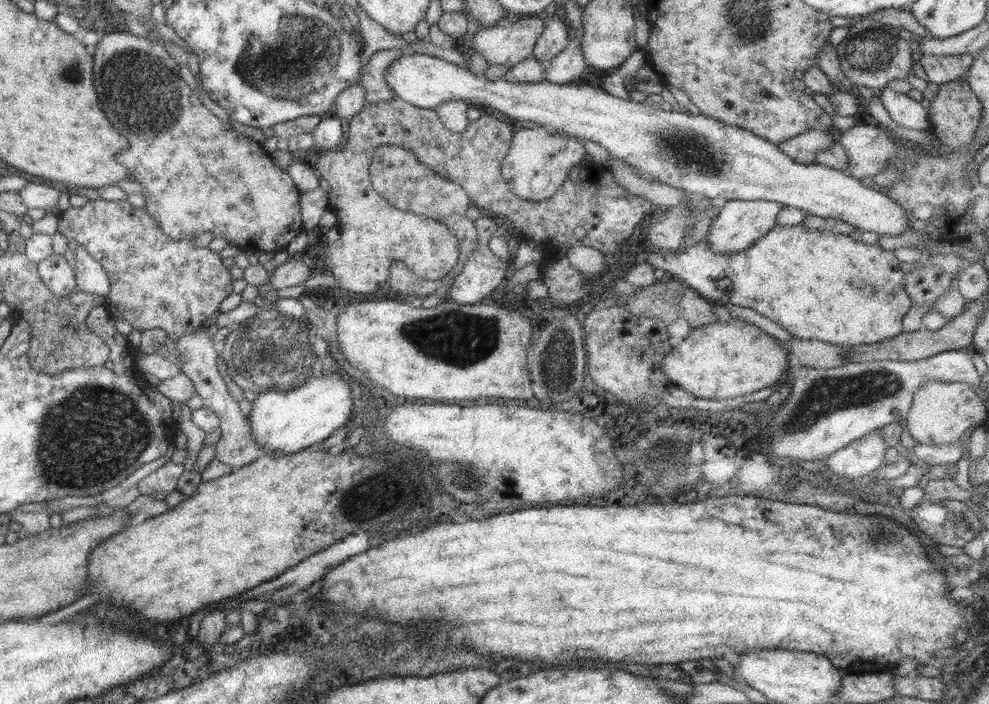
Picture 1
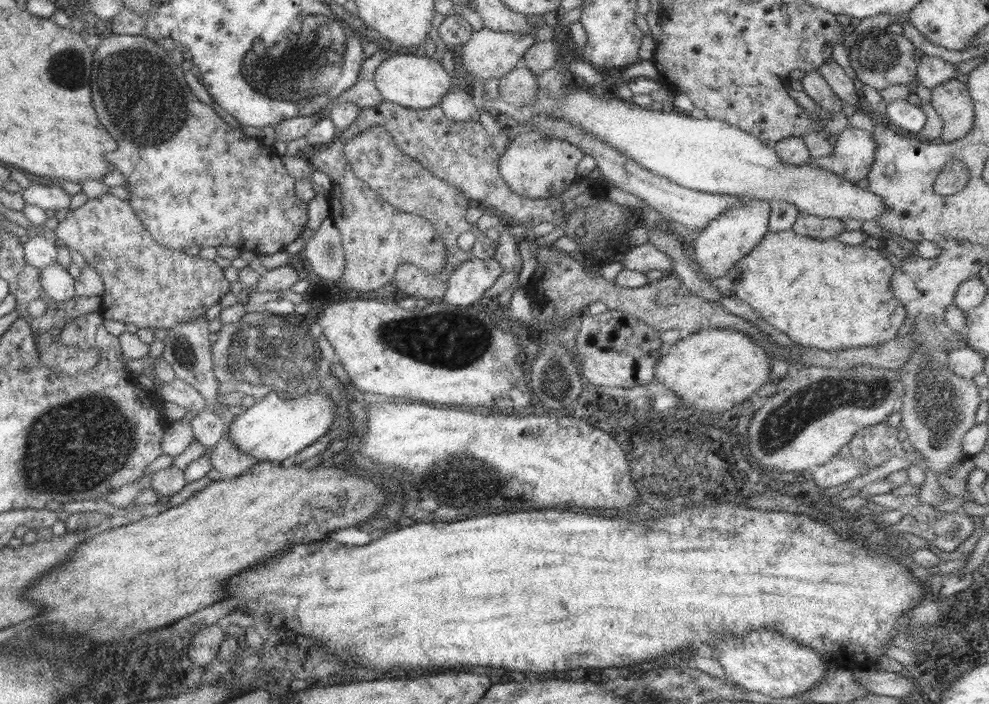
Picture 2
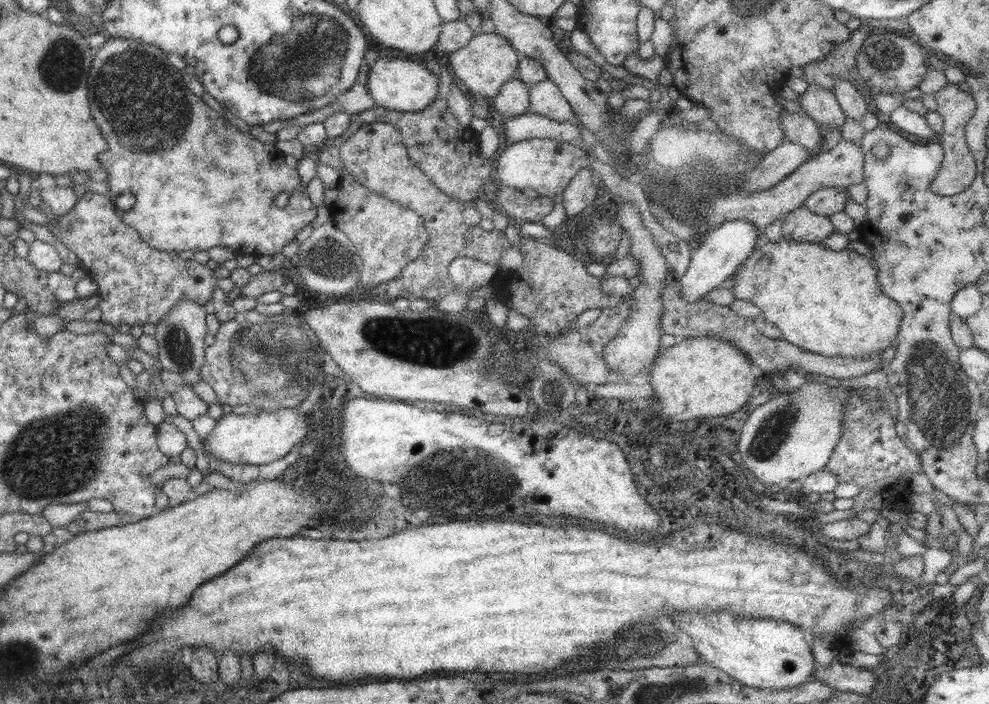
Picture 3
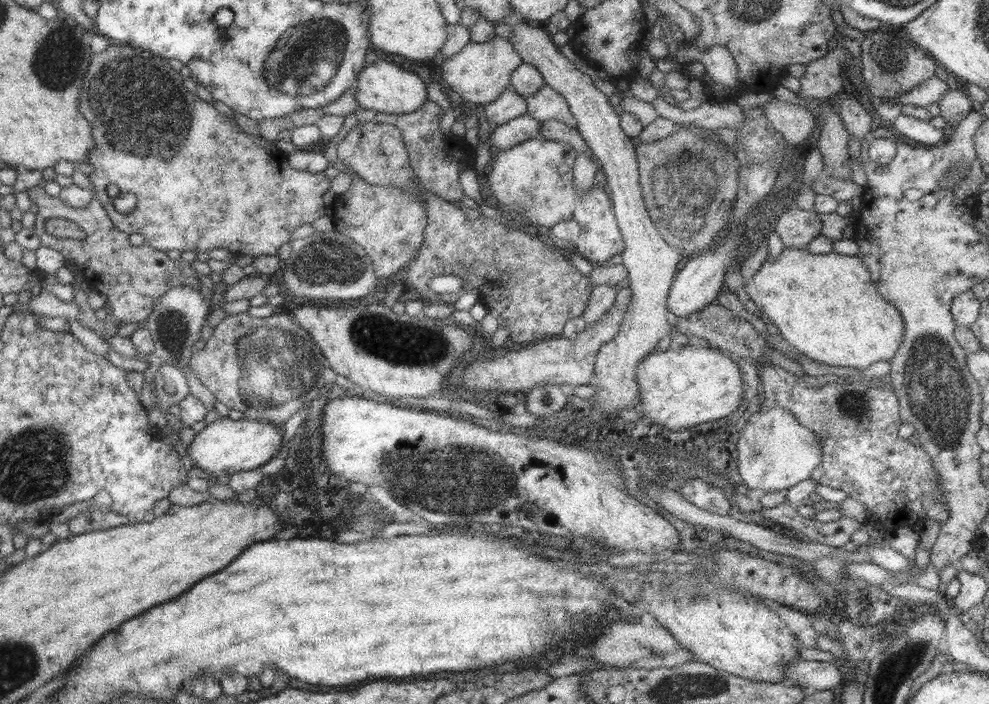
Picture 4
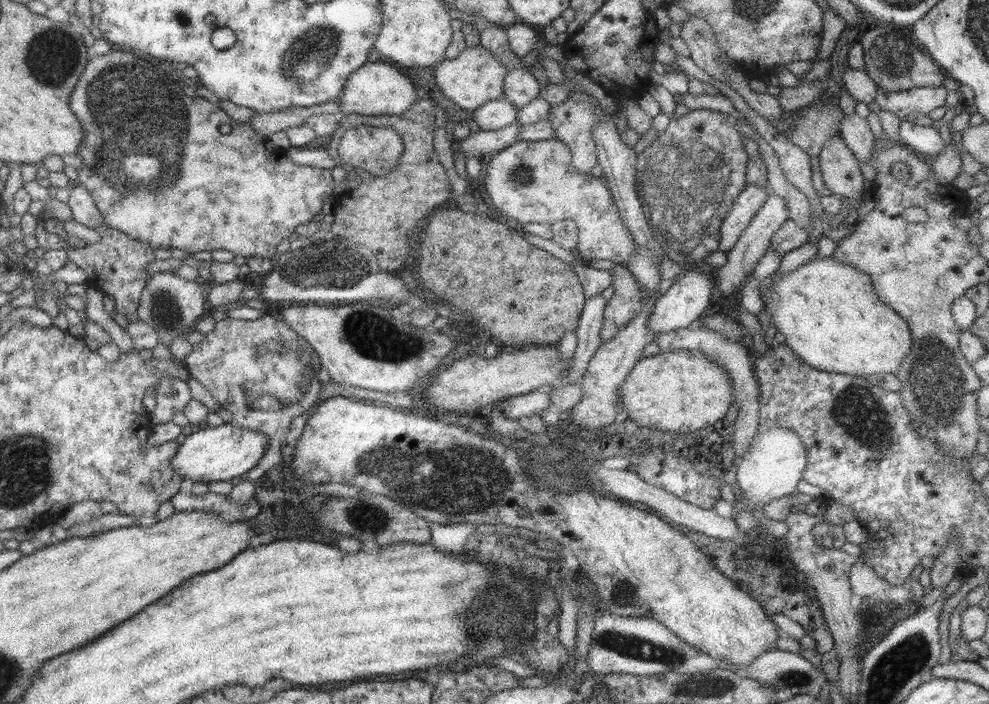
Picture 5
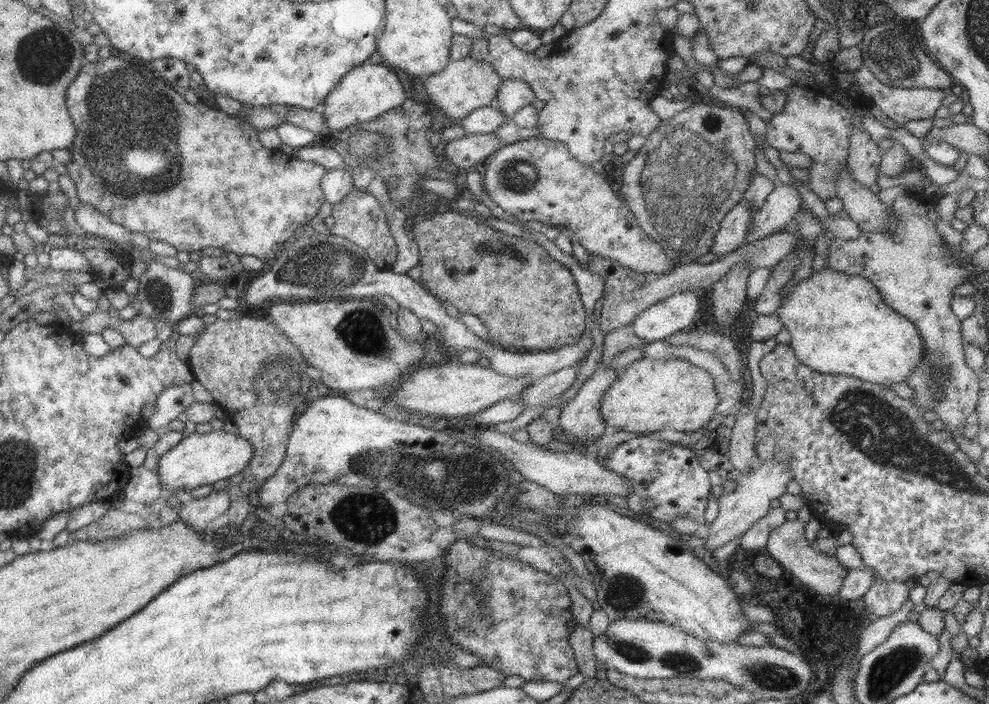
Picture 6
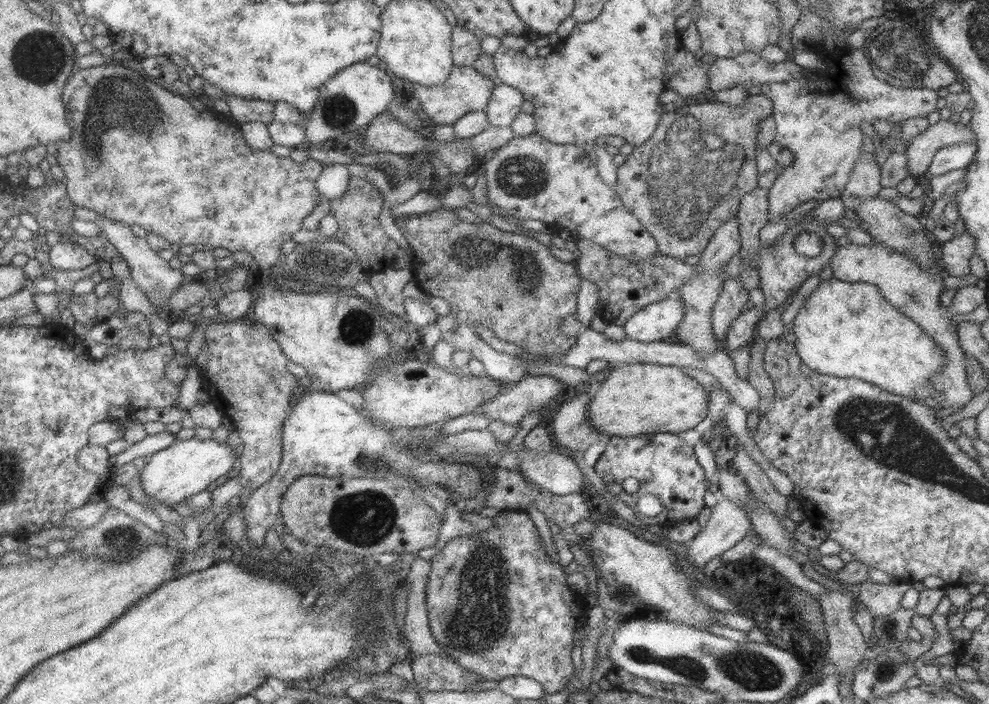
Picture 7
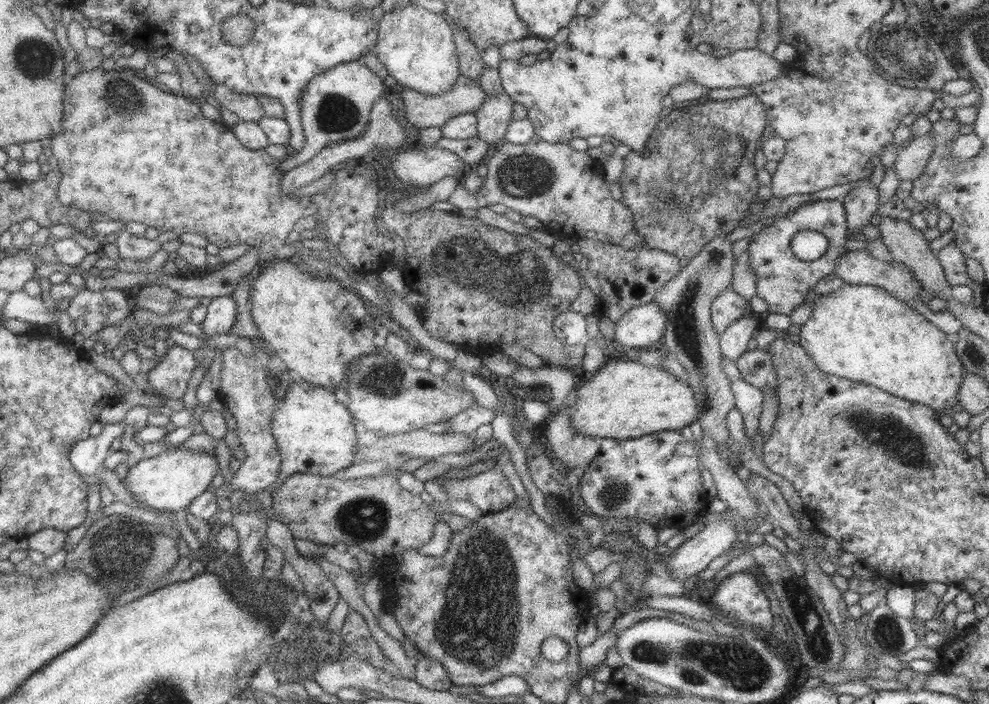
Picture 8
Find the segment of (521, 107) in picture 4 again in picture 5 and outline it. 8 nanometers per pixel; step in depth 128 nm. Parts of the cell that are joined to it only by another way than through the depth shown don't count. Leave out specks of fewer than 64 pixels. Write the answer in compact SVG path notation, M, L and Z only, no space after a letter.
M500 98L479 106L472 111L472 115L482 131L495 131L514 123L518 110L519 108L506 98Z

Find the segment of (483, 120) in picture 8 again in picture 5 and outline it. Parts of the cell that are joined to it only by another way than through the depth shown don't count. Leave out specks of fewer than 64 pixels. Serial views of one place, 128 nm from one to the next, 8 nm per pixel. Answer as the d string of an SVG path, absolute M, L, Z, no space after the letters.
M520 68L508 72L503 87L503 98L518 108L532 102L542 92L540 81L529 70Z

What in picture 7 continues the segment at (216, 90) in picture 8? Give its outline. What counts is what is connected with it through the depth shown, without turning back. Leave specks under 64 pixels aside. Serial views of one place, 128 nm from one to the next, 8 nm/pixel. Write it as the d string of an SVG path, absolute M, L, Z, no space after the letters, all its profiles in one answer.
M226 94L224 99L231 111L231 117L239 123L262 122L267 125L274 121L274 103L261 100L248 100Z

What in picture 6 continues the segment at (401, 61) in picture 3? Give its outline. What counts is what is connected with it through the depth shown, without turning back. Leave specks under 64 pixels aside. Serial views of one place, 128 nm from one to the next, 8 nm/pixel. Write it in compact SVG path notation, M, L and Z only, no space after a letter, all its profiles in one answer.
M370 60L352 68L343 80L326 96L321 105L322 115L326 117L326 127L322 140L329 140L342 129L372 119L400 106L406 98L406 89L400 84L398 76L384 63L373 64Z

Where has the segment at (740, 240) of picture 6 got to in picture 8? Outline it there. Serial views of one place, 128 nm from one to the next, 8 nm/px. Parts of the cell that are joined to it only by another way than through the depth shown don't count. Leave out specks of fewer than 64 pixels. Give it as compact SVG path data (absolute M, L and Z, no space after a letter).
M726 235L710 240L691 259L690 264L681 268L681 272L660 287L660 290L656 290L652 298L652 302L658 304L668 315L663 350L669 356L677 358L686 370L686 382L694 389L702 432L710 435L717 442L718 448L722 449L728 440L732 440L727 429L727 415L735 407L736 400L732 392L732 382L722 370L723 356L719 344L721 336L712 324L711 305L733 282L735 259L732 248L734 243Z

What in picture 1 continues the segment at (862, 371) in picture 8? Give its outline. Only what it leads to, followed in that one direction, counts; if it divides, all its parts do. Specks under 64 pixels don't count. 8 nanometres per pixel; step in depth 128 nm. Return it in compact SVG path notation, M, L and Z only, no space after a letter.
M802 223L794 226L777 224L742 252L716 253L706 241L698 241L696 245L678 252L648 249L647 253L645 265L683 279L685 286L708 302L722 305L731 303L756 310L798 339L820 340L850 348L872 345L903 333L902 318L913 306L905 286L905 274L900 269L901 262L893 250L885 250L879 244L858 242L852 235L810 231Z

